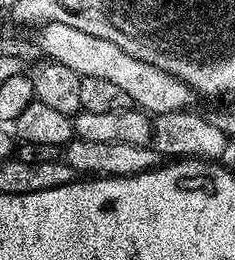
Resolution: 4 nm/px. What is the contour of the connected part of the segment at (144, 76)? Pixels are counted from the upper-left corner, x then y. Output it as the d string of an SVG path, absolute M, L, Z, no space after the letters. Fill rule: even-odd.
M49 21L40 28L41 34L36 35L35 42L49 61L71 67L71 71L82 78L107 79L107 83L115 83L119 91L127 91L127 95L131 95L136 108L150 115L176 113L186 108L186 90L168 73L161 72L156 65L148 65L146 61L127 55L125 51L115 47L115 43L99 39L95 35L87 35L87 31L79 31L79 27L67 27L67 23Z

